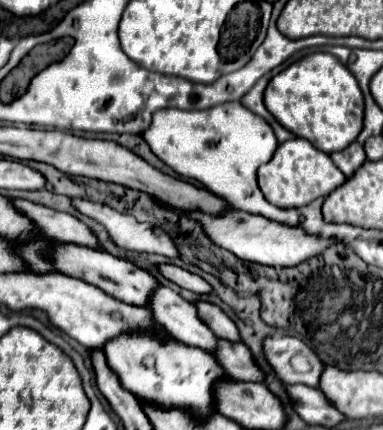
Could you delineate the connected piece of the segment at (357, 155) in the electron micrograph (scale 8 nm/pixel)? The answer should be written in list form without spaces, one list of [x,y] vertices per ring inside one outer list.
[[[354,142],[346,150],[330,154],[330,158],[346,174],[346,178],[350,178],[366,162],[366,152],[364,152],[364,148],[358,142]]]

